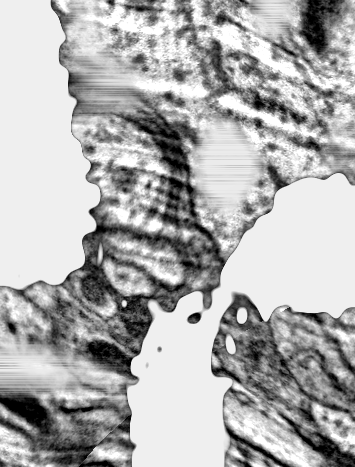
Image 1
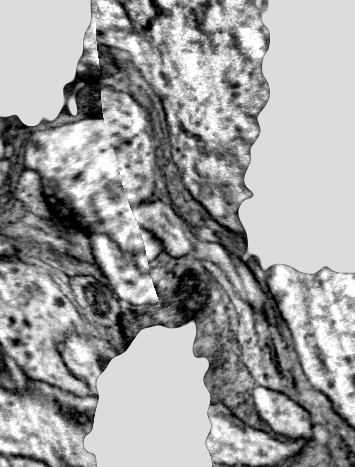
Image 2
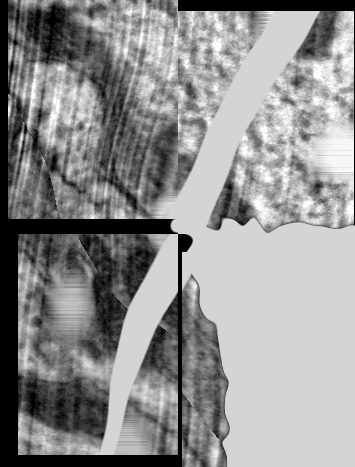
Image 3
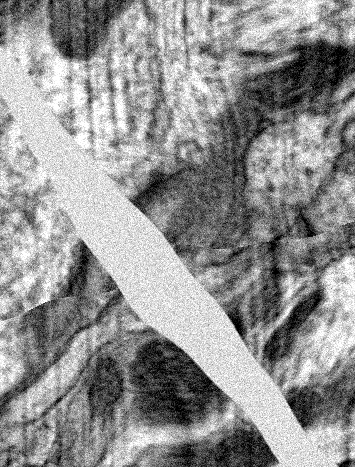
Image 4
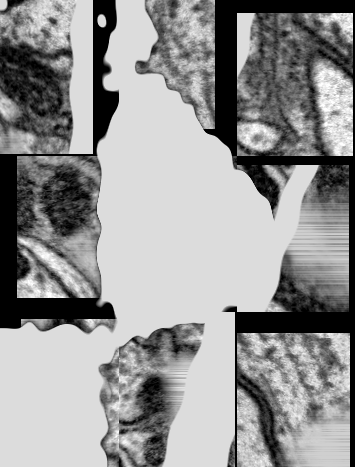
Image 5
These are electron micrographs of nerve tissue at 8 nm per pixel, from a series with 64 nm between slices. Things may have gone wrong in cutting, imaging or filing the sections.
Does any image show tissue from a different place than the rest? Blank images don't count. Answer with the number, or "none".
none

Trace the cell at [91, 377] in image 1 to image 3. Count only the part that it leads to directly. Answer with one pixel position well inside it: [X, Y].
[162, 401]

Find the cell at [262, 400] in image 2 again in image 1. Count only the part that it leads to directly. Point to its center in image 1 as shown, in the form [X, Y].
[352, 440]

